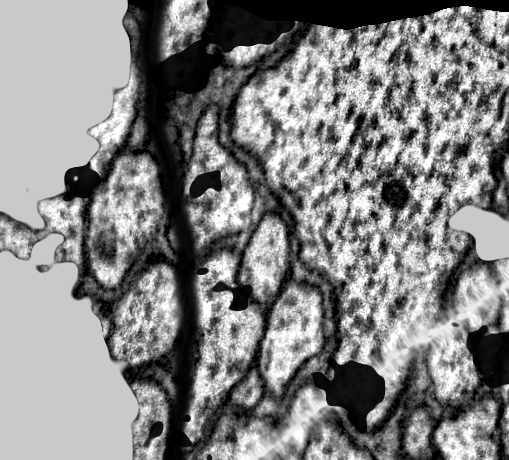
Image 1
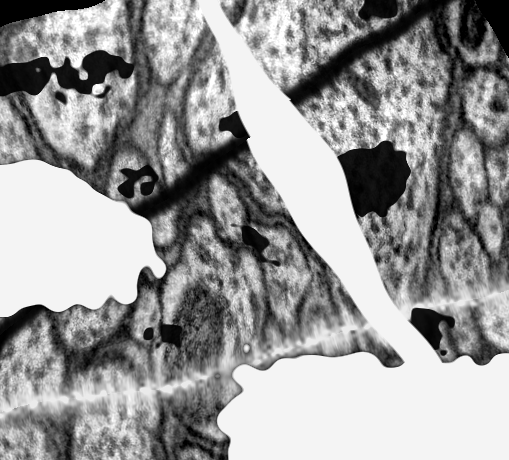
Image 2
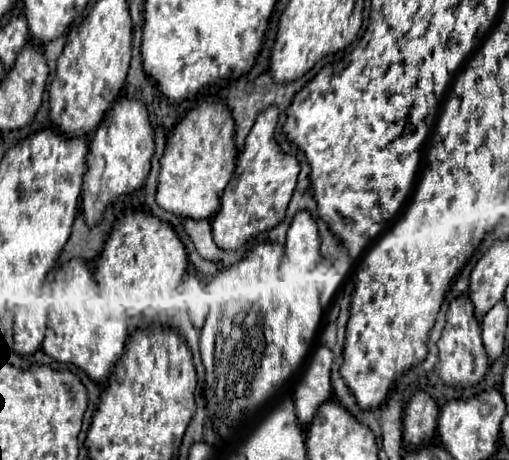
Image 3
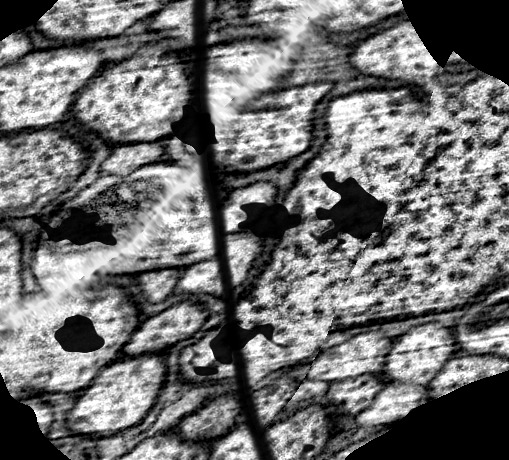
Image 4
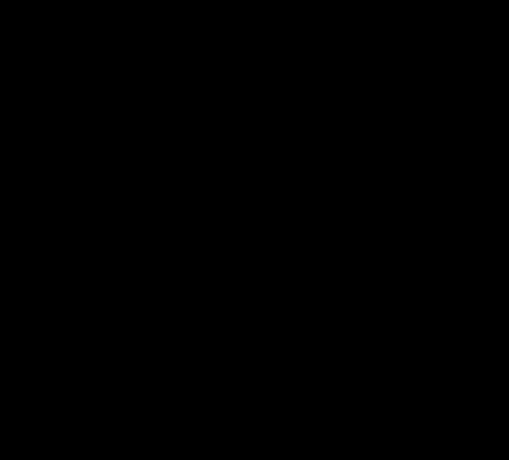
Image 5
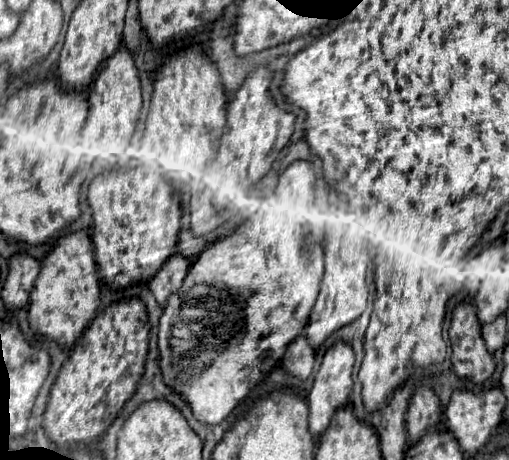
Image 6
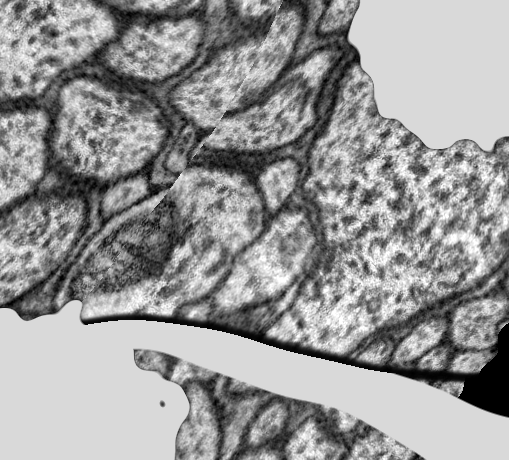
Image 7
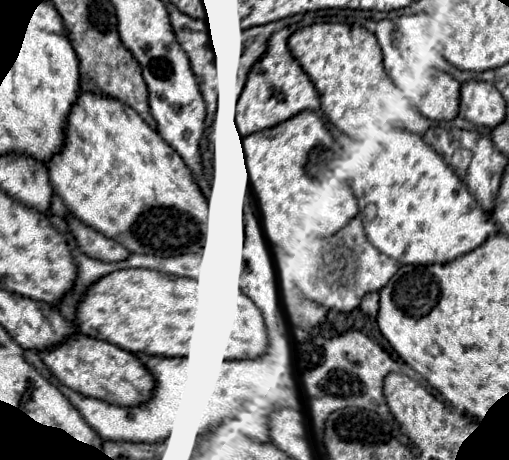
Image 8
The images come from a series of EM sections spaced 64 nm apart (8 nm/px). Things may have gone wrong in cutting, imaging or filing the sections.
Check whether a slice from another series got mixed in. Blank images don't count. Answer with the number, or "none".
8

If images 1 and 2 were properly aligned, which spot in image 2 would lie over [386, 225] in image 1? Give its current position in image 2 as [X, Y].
[372, 124]

